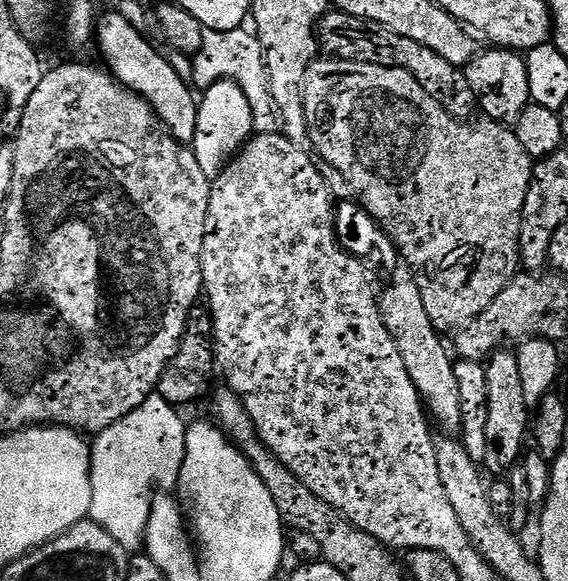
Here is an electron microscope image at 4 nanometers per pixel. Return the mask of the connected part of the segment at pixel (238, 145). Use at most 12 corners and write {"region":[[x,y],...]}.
{"region":[[243,86],[203,92],[191,148],[217,179],[254,132]]}

